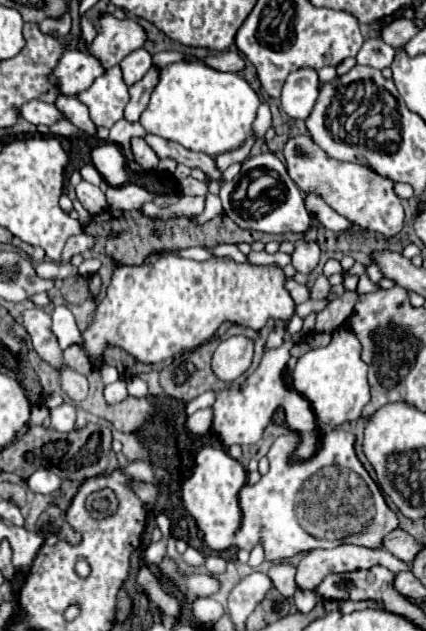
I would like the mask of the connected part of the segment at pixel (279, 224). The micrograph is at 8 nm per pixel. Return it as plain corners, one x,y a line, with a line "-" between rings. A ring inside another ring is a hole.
259,153
243,161
241,173
221,185
219,199
225,215
243,229
265,233
307,233
313,217
305,209
305,195
291,181
285,165
273,153

